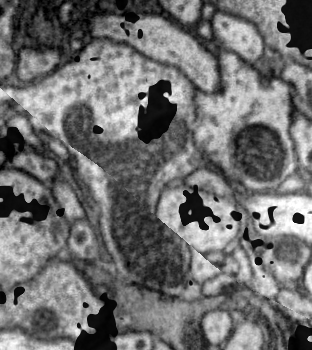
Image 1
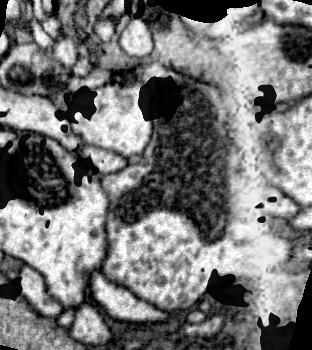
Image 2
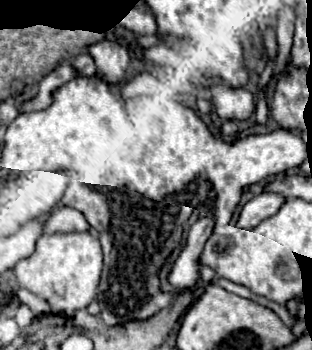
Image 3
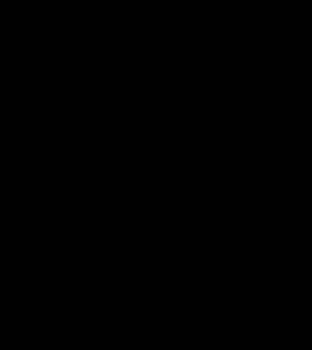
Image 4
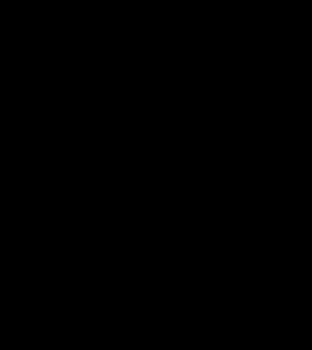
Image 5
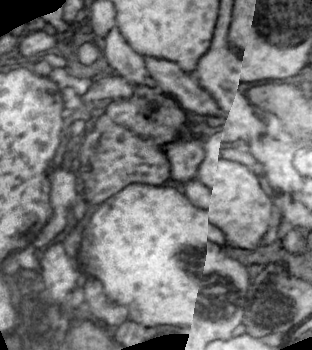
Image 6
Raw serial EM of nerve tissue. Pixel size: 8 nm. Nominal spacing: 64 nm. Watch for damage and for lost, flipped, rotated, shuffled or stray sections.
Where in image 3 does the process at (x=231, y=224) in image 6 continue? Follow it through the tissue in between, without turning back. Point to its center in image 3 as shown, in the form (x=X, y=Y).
(x=64, y=271)

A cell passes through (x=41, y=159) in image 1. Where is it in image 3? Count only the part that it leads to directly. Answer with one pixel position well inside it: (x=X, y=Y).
(x=257, y=210)

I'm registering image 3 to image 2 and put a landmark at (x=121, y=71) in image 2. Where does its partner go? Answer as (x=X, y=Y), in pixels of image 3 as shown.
(x=63, y=314)

